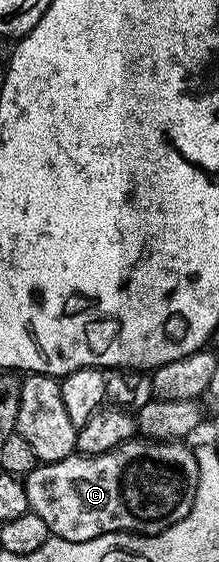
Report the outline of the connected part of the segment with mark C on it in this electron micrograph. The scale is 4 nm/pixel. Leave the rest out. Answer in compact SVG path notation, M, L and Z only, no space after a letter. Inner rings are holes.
M136 438L124 440L111 452L96 456L72 454L61 462L36 463L23 480L25 494L29 494L31 511L45 522L51 536L80 544L110 532L130 532L140 536L156 536L169 526L181 522L189 514L197 494L199 471L195 453L178 439L157 440Z

